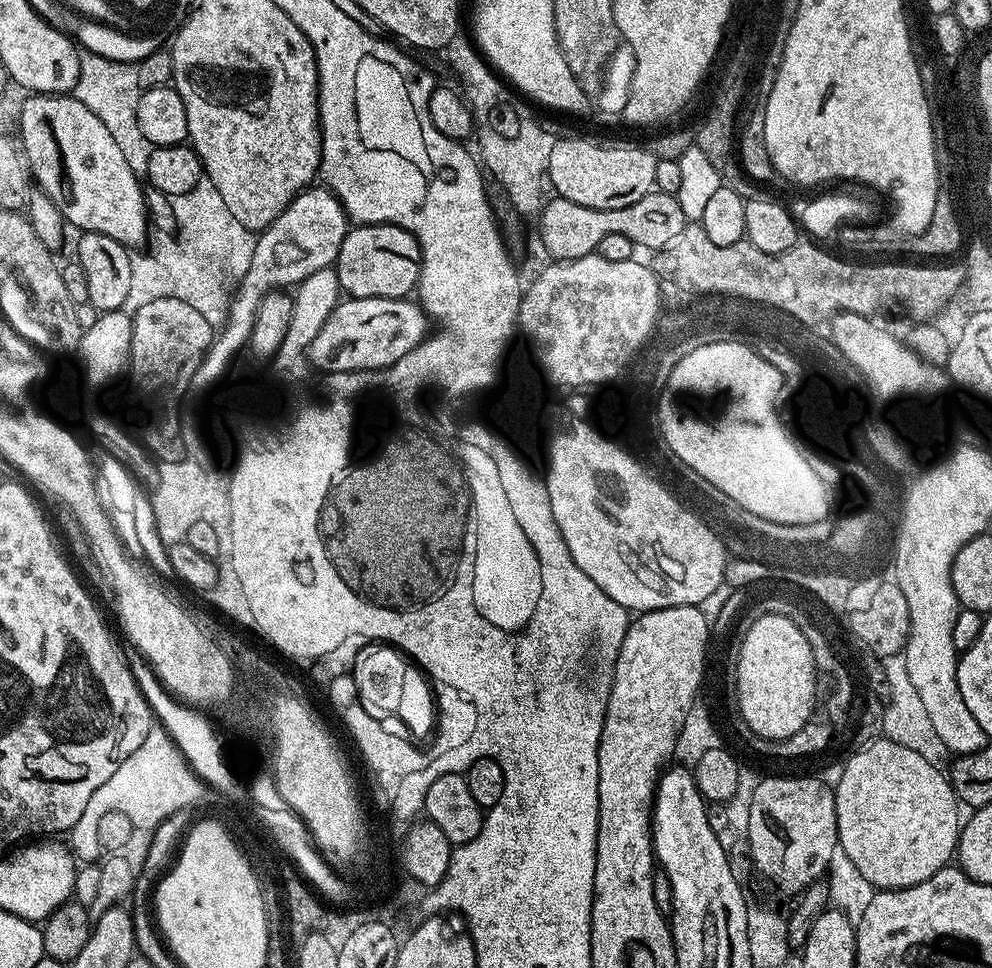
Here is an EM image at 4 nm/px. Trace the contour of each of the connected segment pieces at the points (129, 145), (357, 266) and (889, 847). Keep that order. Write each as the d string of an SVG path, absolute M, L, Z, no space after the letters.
M81 51L79 56L79 80L73 88L76 100L87 109L93 110L110 129L114 142L121 147L130 168L139 175L145 175L149 168L150 154L154 145L137 126L137 108L142 89L138 84L137 65L122 63L114 59L103 58L93 52Z
M362 224L349 227L334 263L334 271L341 289L352 298L408 298L417 291L420 282L420 247L406 230L396 224Z
M881 738L873 740L860 746L860 749L849 758L844 764L844 769L840 772L840 781L834 784L834 795L836 797L836 835L838 843L842 845L846 853L849 854L851 861L858 866L859 873L866 878L876 890L891 890L893 888L909 888L918 882L926 882L938 870L949 867L948 860L957 855L958 845L960 843L960 829L962 827L961 805L958 803L958 794L952 788L951 779L947 775L940 773L941 769L935 764L931 764L922 754L914 754L910 746L902 746L898 742Z

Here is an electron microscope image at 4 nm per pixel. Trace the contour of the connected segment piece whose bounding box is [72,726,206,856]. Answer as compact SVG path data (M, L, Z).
M154 726L150 734L146 734L142 746L138 746L138 750L134 750L134 754L130 754L130 758L126 758L126 762L122 762L122 766L118 766L118 770L114 770L114 774L110 774L102 786L98 786L98 790L94 790L90 798L92 804L86 802L88 812L82 810L84 820L78 818L80 828L74 828L76 845L72 848L80 848L80 852L88 856L88 848L92 848L92 841L97 838L99 819L104 814L117 811L118 814L126 815L134 828L153 830L183 807L198 805L204 790L205 785L193 772L171 734L161 726Z

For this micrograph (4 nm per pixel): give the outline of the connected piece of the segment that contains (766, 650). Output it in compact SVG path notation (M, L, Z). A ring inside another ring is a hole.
M772 613L754 622L746 634L737 666L738 716L764 739L792 736L814 716L816 666L810 642L790 618Z

